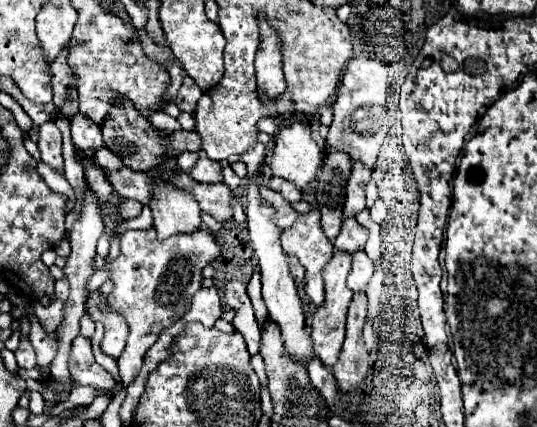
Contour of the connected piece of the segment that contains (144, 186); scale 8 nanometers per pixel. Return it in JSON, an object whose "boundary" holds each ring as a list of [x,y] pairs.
{"boundary":[[[125,166],[119,172],[107,172],[107,174],[115,188],[115,194],[119,194],[121,198],[139,200],[141,204],[149,204],[151,184],[155,182],[155,178],[141,172],[133,172],[131,168],[125,168]]]}

